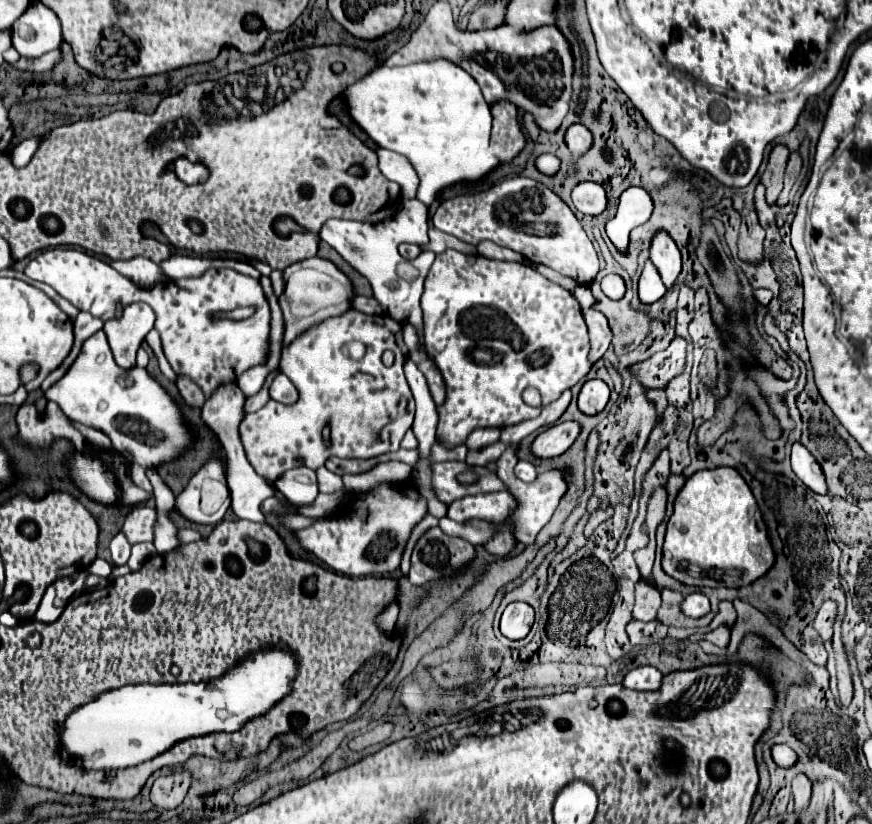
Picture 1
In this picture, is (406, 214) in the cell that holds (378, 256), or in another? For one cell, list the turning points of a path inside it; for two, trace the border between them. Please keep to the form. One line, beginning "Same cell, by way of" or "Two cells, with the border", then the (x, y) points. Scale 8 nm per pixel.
Same cell, by way of (389, 225), (396, 227)

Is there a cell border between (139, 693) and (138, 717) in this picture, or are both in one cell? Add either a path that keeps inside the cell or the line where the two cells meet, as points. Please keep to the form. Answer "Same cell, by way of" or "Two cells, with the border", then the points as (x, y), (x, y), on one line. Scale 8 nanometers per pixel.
Same cell, by way of (139, 705)

